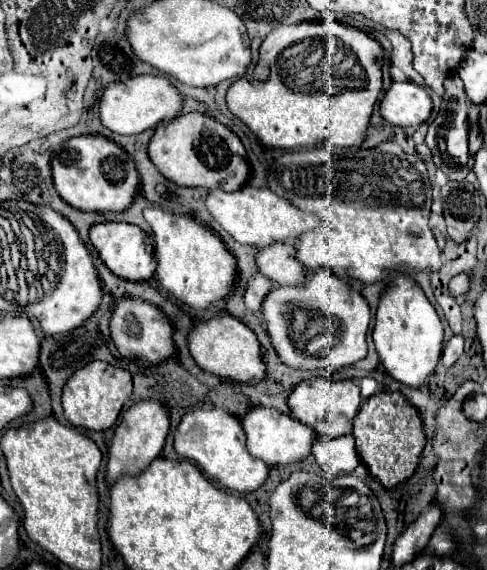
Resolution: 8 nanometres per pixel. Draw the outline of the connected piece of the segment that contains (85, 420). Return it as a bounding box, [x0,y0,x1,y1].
[62,361,132,431]

